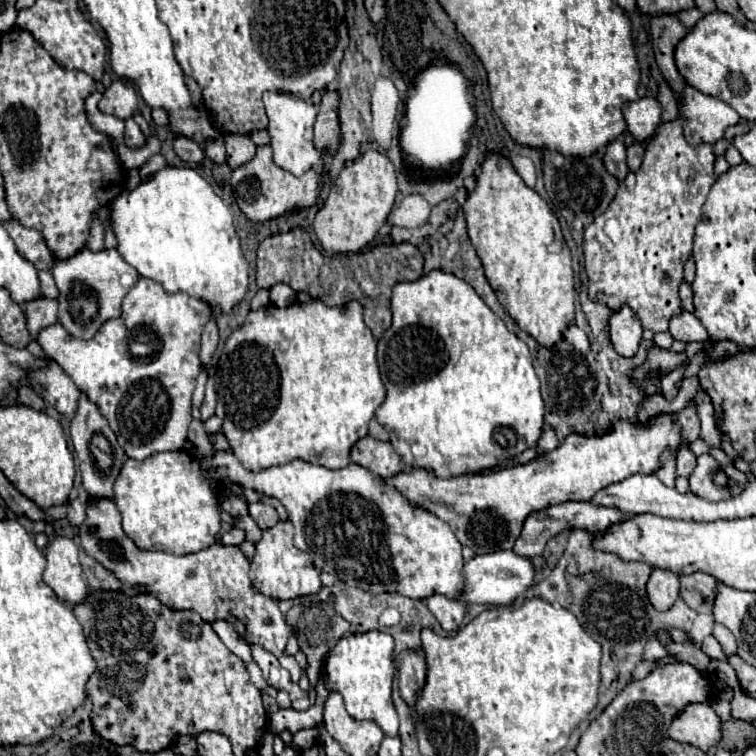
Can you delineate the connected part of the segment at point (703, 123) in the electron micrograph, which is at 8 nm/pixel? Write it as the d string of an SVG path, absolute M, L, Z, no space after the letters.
M685 87L685 99L681 103L685 117L685 139L689 145L715 143L723 139L727 127L737 125L741 117L727 103L703 95L693 87Z

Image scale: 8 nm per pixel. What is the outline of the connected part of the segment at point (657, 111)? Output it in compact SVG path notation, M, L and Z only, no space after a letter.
M643 97L639 101L631 101L623 105L623 117L627 121L627 127L631 135L639 141L653 137L653 133L661 125L661 113L663 107L653 97Z

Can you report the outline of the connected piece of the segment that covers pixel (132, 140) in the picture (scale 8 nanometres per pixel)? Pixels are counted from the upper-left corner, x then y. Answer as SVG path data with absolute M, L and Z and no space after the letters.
M127 119L127 133L125 133L125 145L127 147L143 147L145 145L145 133L139 129L139 125L133 119Z

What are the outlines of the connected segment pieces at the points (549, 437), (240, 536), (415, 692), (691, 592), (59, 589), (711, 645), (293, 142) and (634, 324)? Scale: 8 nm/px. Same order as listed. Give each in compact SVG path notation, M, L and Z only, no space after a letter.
M545 425L545 431L543 431L543 435L541 435L539 443L537 443L539 451L541 451L541 453L547 453L547 451L553 451L553 449L557 447L557 443L559 443L559 439L557 439L557 435L555 435L553 427Z
M233 527L229 533L225 533L221 539L219 539L223 545L241 545L245 541L245 531L239 529L239 527Z
M403 651L399 659L401 659L401 667L399 667L401 697L407 705L413 707L427 679L427 663L425 657L415 651Z
M697 571L691 575L681 575L679 581L681 581L681 599L697 613L711 613L717 579Z
M55 537L47 547L47 567L43 581L55 591L55 595L73 605L79 605L87 599L89 587L83 579L79 563L79 547L67 537Z
M709 635L709 637L705 637L705 639L703 639L703 651L705 651L711 659L721 659L721 661L725 661L725 659L727 659L727 655L723 653L723 649L721 649L719 641L717 641L713 635Z
M267 91L263 95L263 103L265 103L265 109L267 109L267 117L269 117L267 131L271 135L273 159L281 169L299 177L305 171L309 171L313 165L325 161L327 153L323 149L317 149L315 143L313 143L313 125L315 125L317 115L319 115L317 103L297 99L289 93L271 93L271 91Z
M623 307L623 311L615 311L609 319L609 331L611 331L611 343L615 351L621 357L633 357L639 349L643 327L637 319L637 315L629 309Z

